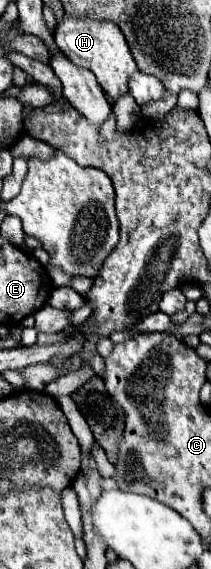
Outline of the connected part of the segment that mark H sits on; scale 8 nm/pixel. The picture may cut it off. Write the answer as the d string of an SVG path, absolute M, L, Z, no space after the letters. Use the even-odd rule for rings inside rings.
M64 16L64 20L58 24L54 32L54 40L56 40L58 50L62 50L62 54L66 54L70 62L94 72L98 84L112 98L112 102L116 102L122 94L128 92L128 80L138 70L138 66L118 26L114 26L112 22L94 22L90 18Z

